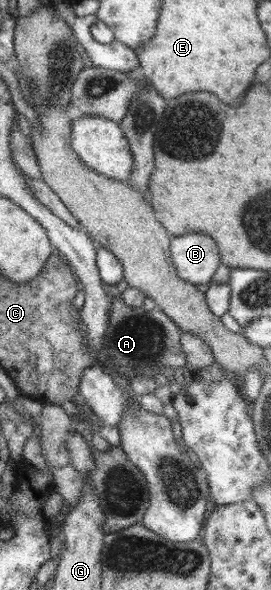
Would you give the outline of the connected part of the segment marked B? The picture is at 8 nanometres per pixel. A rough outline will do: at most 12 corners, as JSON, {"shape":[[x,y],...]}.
{"shape":[[206,234],[171,235],[177,274],[210,284],[222,263]]}

